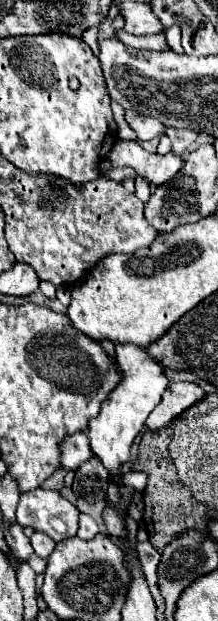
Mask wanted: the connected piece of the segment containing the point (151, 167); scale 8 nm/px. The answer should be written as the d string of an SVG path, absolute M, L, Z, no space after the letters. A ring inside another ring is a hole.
M122 141L122 145L118 145L118 149L110 151L108 159L120 161L120 165L130 165L150 185L168 183L182 167L182 157L174 155L172 151L166 155L150 153L150 151L142 149L136 141Z

